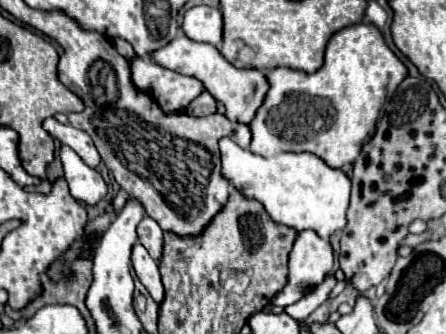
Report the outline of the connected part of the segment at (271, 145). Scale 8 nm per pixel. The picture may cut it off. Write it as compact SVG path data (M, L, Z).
M356 23L332 35L326 61L314 75L276 67L266 73L268 91L250 123L250 151L262 157L272 153L314 153L332 169L352 165L362 145L374 135L378 113L408 74L404 63L386 45L378 27Z

